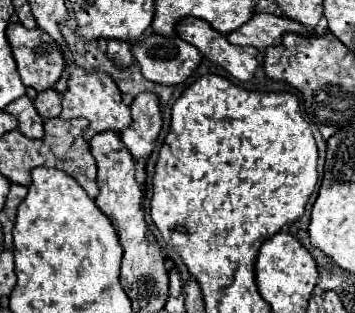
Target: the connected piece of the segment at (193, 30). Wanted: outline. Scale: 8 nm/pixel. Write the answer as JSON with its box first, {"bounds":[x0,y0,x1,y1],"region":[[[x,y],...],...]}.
{"bounds":[175,17,257,81],"region":[[[185,17],[175,25],[177,37],[195,45],[203,57],[221,65],[239,81],[249,81],[257,69],[257,49],[237,47],[227,41],[223,33],[217,33],[207,21]]]}

